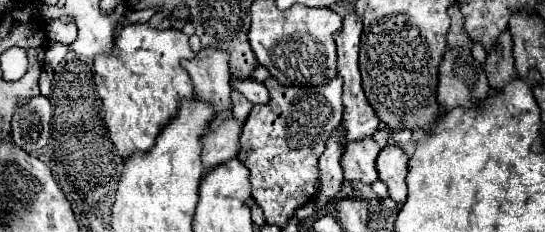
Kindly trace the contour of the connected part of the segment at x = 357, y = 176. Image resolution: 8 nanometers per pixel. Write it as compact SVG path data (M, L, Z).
M372 138L360 140L358 144L350 144L350 148L342 158L344 178L348 182L374 184L378 180L378 170L376 170L378 152L380 152L380 146Z

